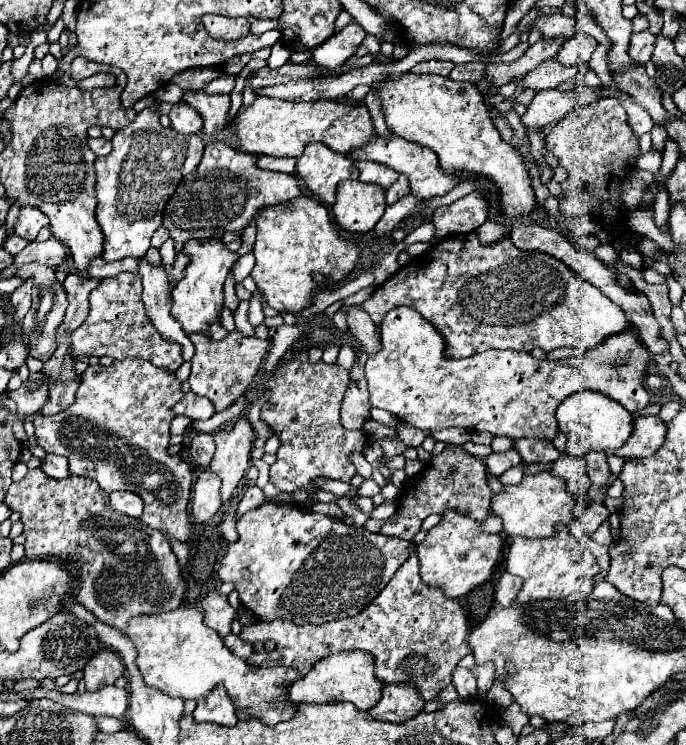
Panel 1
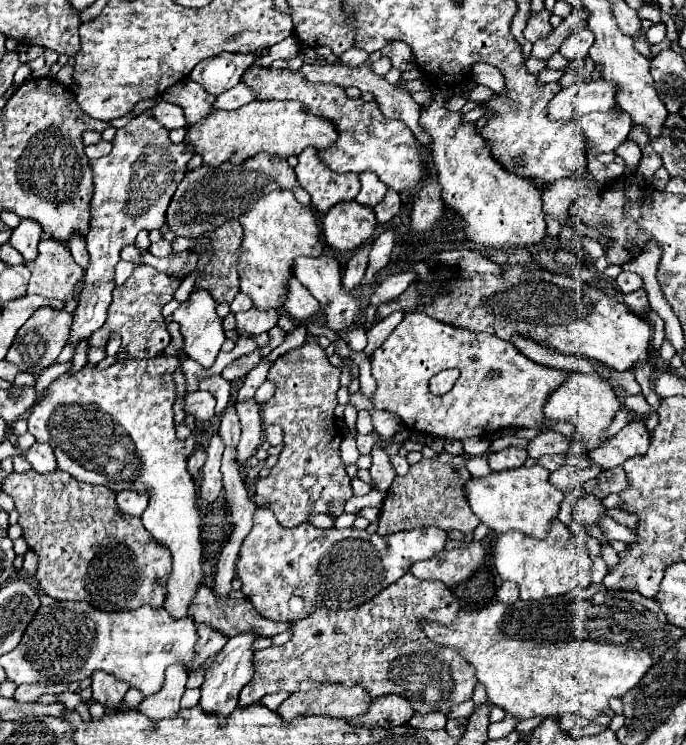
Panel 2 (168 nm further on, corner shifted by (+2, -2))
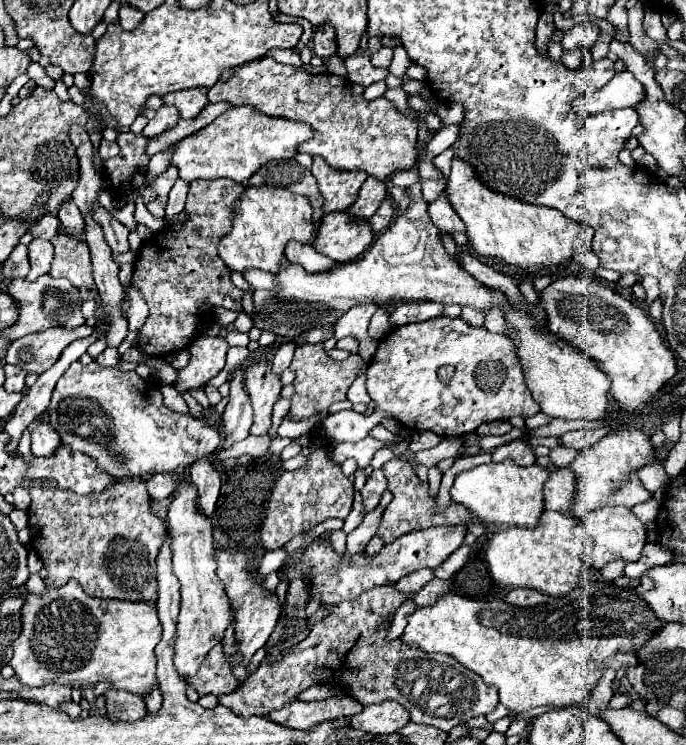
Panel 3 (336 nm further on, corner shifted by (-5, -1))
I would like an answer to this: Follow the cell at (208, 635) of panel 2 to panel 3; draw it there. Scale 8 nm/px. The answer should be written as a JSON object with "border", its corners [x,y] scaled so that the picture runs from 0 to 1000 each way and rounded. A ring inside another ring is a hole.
{"border":[[[319,862],[302,881],[299,889],[293,891],[290,902],[273,913],[293,934],[296,932],[334,932],[345,923],[345,913],[340,913],[340,902],[334,891],[328,891],[325,881],[325,862]]]}

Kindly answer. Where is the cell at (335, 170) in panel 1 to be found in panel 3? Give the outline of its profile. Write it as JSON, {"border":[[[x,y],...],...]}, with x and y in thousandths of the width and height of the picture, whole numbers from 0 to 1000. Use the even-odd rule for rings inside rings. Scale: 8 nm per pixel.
{"border":[[[456,209],[453,223],[456,236],[462,239],[465,258],[471,260],[471,285],[488,285],[488,282],[506,282],[523,263],[523,255],[532,244],[532,231],[497,231],[485,228],[468,215],[468,209]]]}

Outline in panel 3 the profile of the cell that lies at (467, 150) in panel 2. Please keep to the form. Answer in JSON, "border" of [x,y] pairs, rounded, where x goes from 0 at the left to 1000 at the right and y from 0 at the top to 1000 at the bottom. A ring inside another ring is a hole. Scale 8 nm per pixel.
{"border":[[[660,212],[652,242],[655,268],[666,290],[678,298],[684,330],[713,346],[727,346],[739,354],[757,357],[765,365],[803,360],[827,352],[841,330],[844,301],[824,293],[809,279],[759,271],[748,263],[716,255],[695,234],[695,228],[672,212]]]}

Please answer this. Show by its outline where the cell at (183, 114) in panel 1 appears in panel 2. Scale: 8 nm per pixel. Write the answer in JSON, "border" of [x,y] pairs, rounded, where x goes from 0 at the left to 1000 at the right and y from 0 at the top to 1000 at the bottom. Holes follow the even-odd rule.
{"border":[[[242,136],[227,138],[227,144],[222,144],[222,157],[239,168],[239,173],[262,173],[271,170],[271,160],[265,146],[259,146],[259,141],[248,141]]]}

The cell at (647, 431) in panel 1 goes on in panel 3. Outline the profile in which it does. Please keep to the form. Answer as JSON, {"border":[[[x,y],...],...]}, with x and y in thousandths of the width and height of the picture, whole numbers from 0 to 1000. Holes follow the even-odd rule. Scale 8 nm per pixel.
{"border":[[[926,574],[902,577],[897,583],[888,583],[876,588],[864,601],[847,604],[838,620],[832,623],[832,631],[841,642],[841,666],[835,679],[835,693],[853,695],[859,687],[876,679],[926,679],[931,674],[940,674],[949,668],[949,663],[937,655],[934,644],[929,642],[929,631],[952,623],[952,596],[949,588]]]}

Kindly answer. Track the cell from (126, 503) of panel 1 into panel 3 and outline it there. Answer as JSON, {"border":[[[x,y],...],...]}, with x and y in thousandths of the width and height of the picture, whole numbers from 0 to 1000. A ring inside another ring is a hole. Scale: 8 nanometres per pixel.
{"border":[[[223,639],[211,650],[223,674],[235,674],[252,660],[252,639]]]}

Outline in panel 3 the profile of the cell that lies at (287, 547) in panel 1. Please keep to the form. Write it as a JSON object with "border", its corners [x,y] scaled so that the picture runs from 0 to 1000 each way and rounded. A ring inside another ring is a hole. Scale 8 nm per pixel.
{"border":[[[628,706],[620,711],[602,711],[590,719],[582,719],[570,730],[561,730],[547,746],[538,746],[535,741],[512,746],[506,741],[491,744],[483,733],[483,725],[468,725],[465,719],[453,722],[448,714],[442,714],[413,733],[418,741],[418,752],[427,752],[427,746],[442,736],[439,749],[424,760],[413,760],[404,770],[407,776],[418,770],[421,784],[433,776],[445,779],[450,784],[453,805],[465,803],[471,813],[488,813],[500,805],[517,805],[520,800],[547,787],[573,784],[585,779],[585,773],[593,773],[596,768],[605,768],[611,762],[637,762],[675,730],[678,717],[681,706]]]}

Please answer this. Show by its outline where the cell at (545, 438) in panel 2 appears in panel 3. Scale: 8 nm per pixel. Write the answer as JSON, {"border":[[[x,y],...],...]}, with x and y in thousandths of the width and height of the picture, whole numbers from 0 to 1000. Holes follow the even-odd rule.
{"border":[[[873,574],[873,577],[838,577],[838,580],[824,580],[821,585],[815,585],[818,599],[824,601],[838,601],[838,604],[853,604],[862,601],[867,593],[873,593],[888,577],[885,574]]]}

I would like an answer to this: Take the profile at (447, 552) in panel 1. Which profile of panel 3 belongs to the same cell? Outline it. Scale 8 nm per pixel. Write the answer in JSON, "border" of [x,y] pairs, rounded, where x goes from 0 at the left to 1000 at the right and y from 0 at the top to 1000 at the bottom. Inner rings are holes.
{"border":[[[617,762],[611,768],[599,768],[596,773],[590,773],[579,781],[579,789],[585,789],[587,795],[608,795],[608,792],[617,789],[620,781],[631,779],[631,773],[634,773],[631,762]]]}

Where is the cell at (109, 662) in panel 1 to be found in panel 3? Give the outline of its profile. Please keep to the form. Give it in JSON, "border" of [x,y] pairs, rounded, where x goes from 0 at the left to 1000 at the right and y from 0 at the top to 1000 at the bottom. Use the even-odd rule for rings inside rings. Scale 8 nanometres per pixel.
{"border":[[[159,923],[153,929],[153,950],[156,958],[168,966],[203,966],[214,958],[206,934],[171,923]]]}

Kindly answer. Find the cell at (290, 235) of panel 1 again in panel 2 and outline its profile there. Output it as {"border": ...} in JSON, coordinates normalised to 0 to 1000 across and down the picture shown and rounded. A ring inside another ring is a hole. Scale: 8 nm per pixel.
{"border":[[[397,256],[356,283],[350,302],[356,313],[347,334],[347,350],[341,356],[347,361],[350,391],[359,393],[376,415],[405,415],[417,399],[417,377],[426,372],[429,345],[461,345],[472,340],[461,291],[452,278],[443,278],[431,270],[426,256]]]}

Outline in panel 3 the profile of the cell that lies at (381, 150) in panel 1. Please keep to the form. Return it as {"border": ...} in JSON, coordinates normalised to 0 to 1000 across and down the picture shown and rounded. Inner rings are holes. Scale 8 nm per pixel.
{"border":[[[380,78],[351,89],[331,110],[316,110],[302,123],[308,137],[337,137],[340,142],[366,140],[383,153],[413,156],[445,164],[459,174],[459,185],[442,191],[436,204],[471,209],[488,228],[526,228],[561,244],[585,228],[599,228],[608,217],[608,166],[590,161],[564,132],[535,137],[512,126],[512,113],[488,99],[445,99],[439,91]]]}

